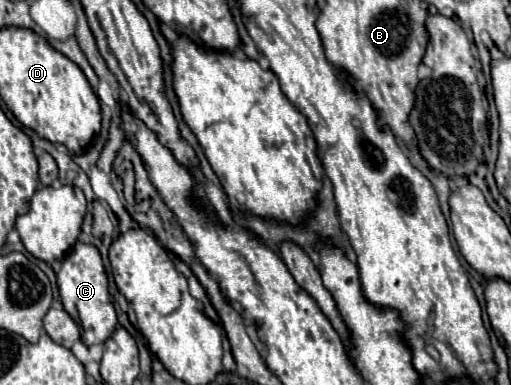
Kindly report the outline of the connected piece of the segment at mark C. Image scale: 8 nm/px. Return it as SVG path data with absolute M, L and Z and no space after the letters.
M78 241L66 253L62 267L58 271L58 291L62 297L64 309L80 327L80 339L84 345L88 347L100 345L112 335L118 319L112 305L112 297L108 293L108 277L104 271L104 263L102 263L100 251L94 245L86 245Z

